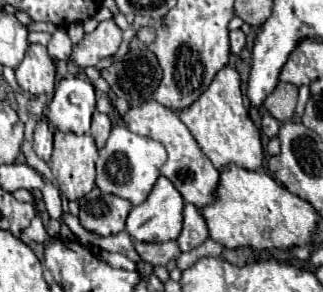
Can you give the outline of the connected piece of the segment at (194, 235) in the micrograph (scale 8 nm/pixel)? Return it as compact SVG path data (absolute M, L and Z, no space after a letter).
M185 204L185 208L183 208L183 230L177 238L179 250L189 252L189 250L197 248L199 244L203 244L207 238L209 238L207 224L205 224L199 208L195 204Z

